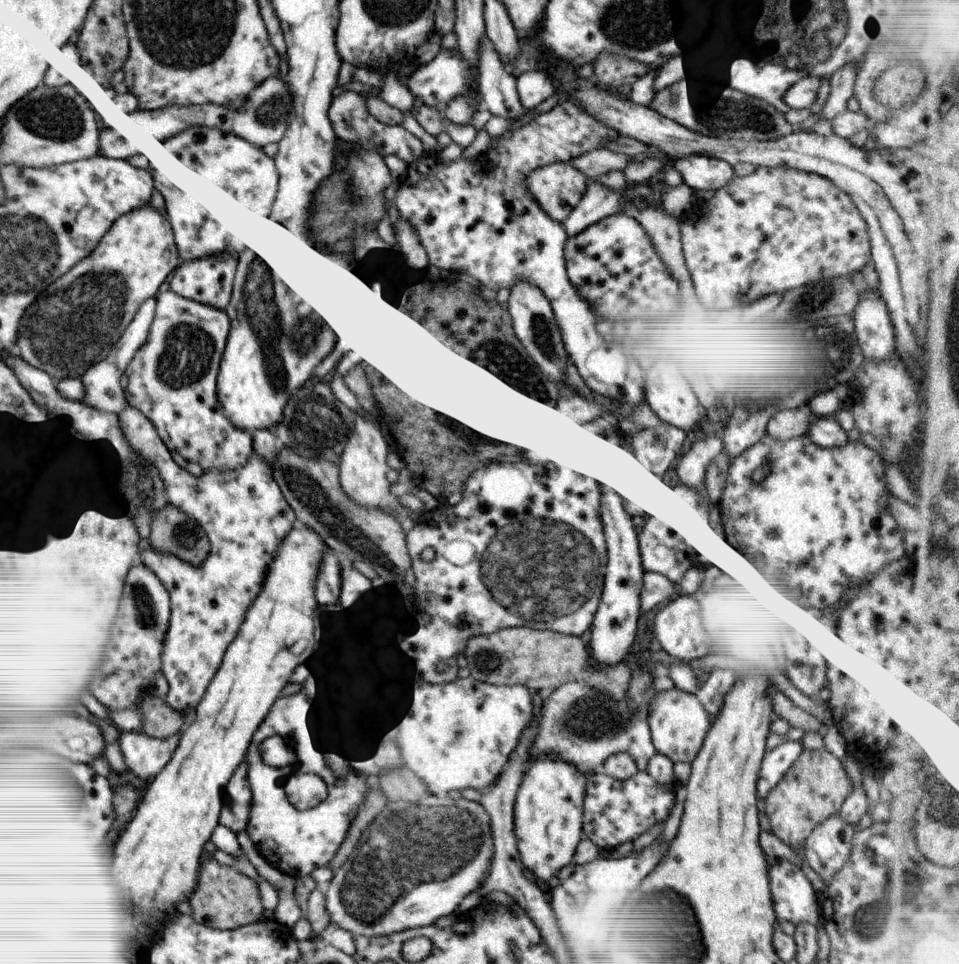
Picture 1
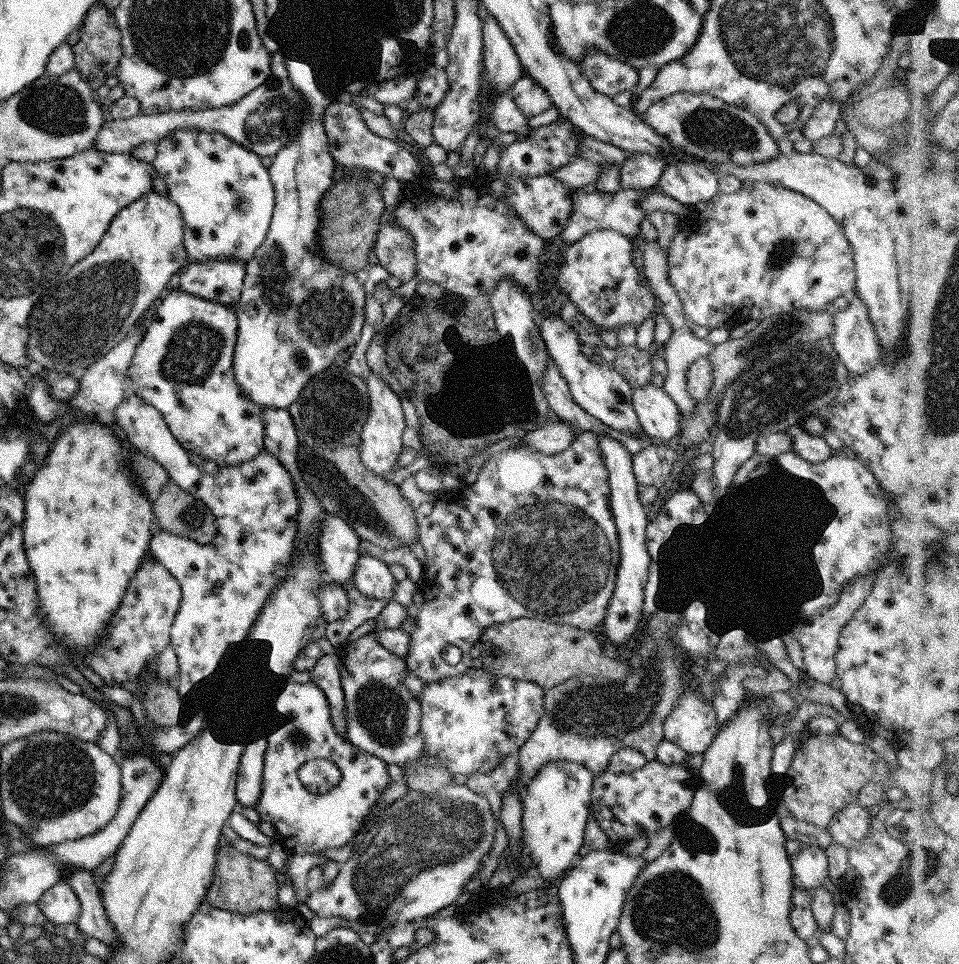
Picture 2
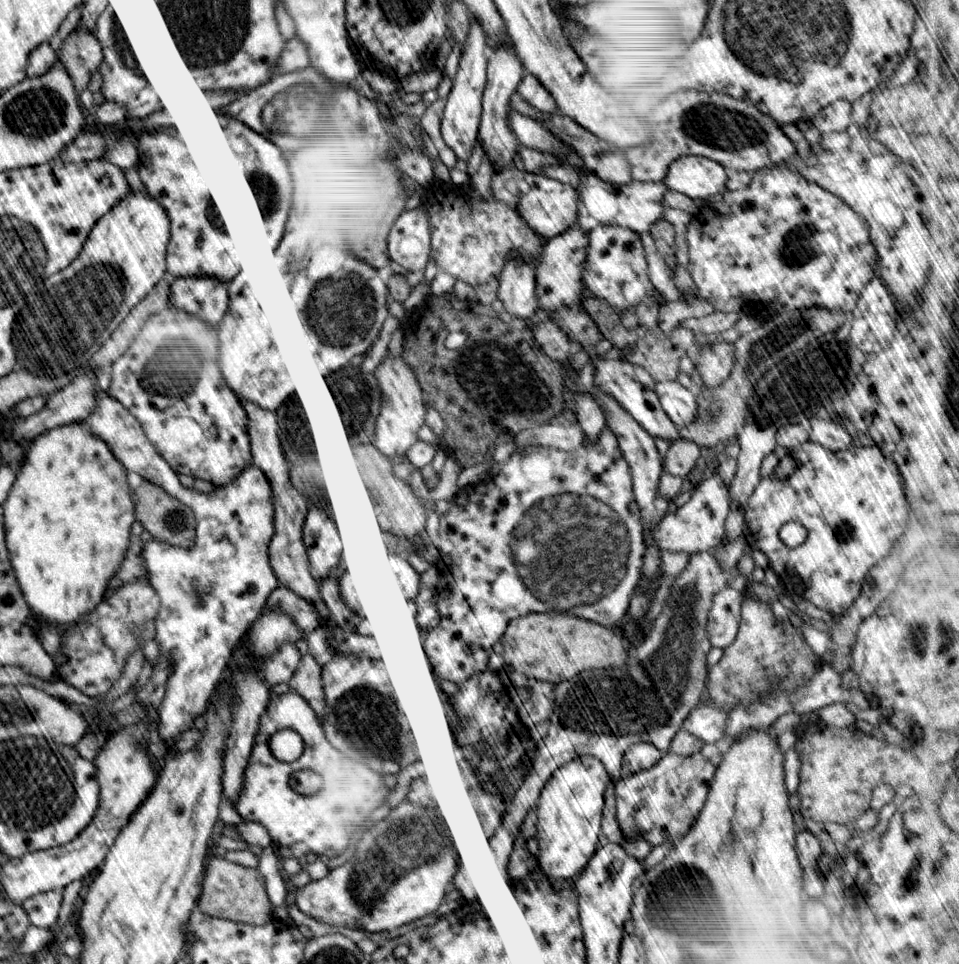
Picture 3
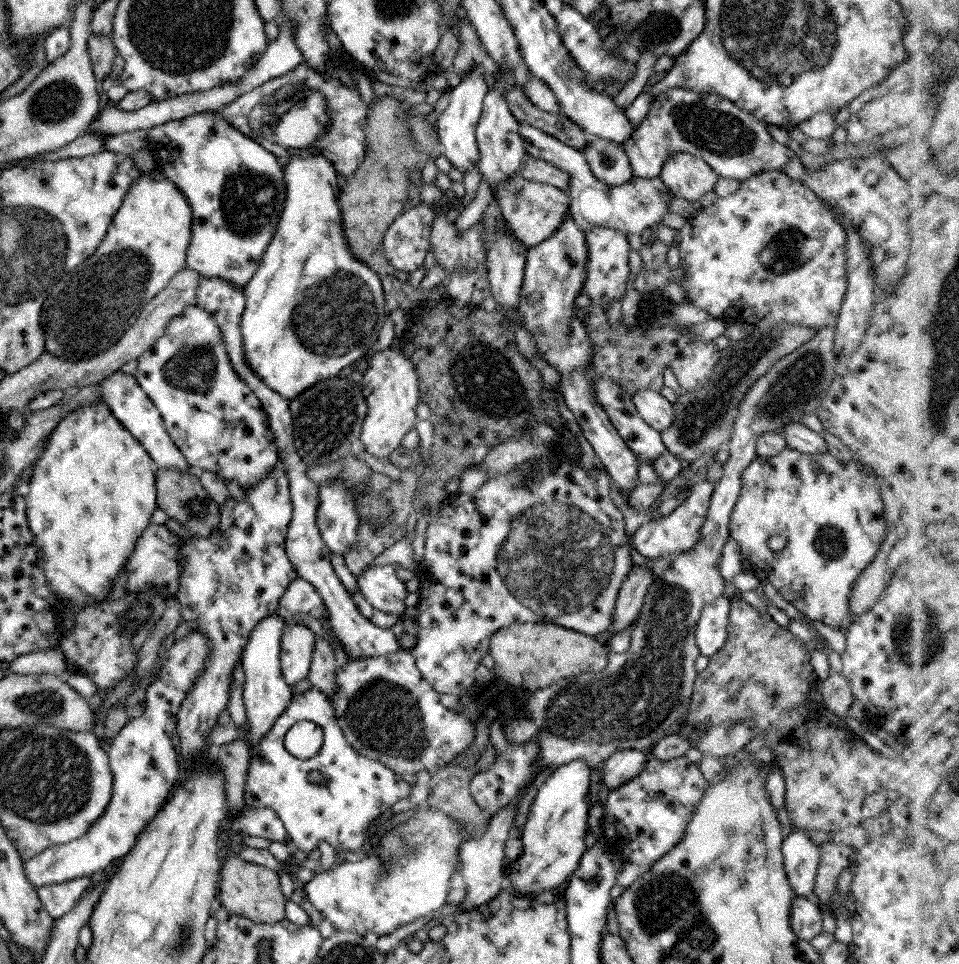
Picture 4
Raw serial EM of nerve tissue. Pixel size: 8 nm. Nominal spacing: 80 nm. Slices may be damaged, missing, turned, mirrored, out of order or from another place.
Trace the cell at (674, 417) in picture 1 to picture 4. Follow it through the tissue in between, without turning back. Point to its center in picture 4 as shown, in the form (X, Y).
(652, 406)

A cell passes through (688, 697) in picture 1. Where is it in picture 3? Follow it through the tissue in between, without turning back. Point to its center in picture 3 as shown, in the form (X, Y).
(707, 722)

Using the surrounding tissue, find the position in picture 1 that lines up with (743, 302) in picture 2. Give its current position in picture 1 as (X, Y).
(759, 281)

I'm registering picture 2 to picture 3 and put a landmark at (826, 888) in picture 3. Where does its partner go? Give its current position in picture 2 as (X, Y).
(816, 892)

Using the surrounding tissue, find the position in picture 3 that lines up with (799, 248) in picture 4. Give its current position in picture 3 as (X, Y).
(816, 241)

